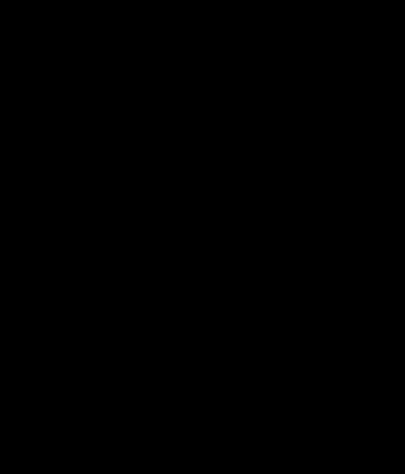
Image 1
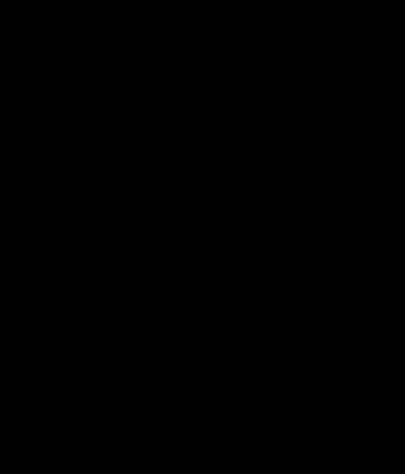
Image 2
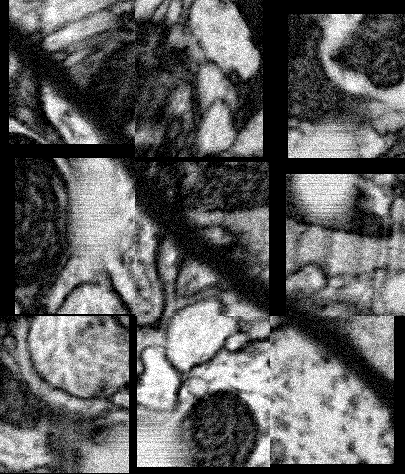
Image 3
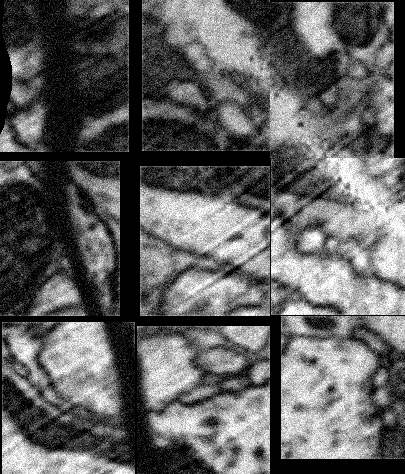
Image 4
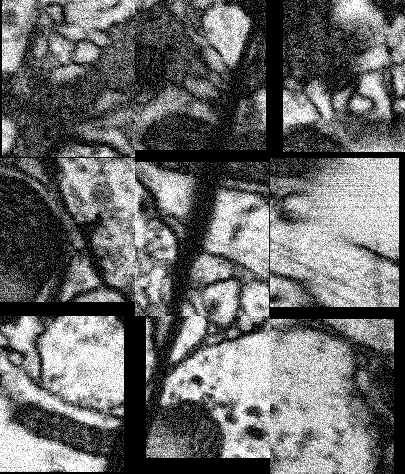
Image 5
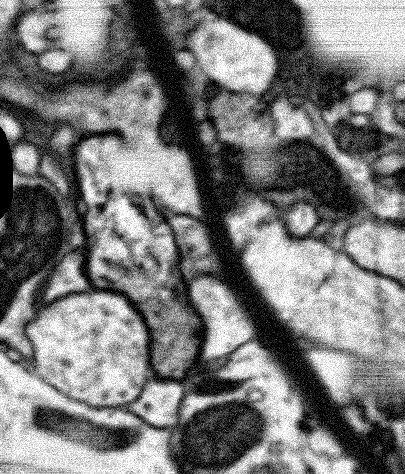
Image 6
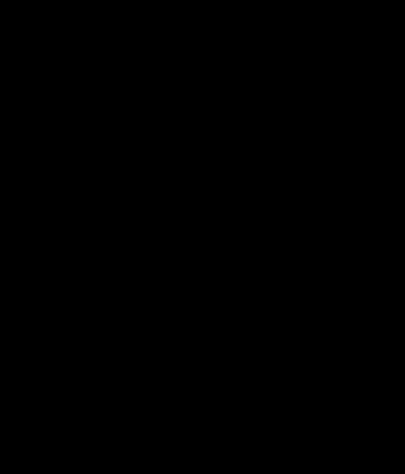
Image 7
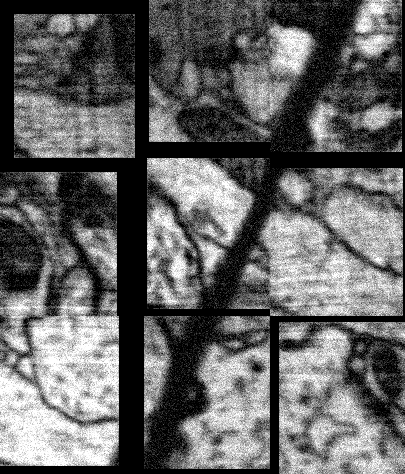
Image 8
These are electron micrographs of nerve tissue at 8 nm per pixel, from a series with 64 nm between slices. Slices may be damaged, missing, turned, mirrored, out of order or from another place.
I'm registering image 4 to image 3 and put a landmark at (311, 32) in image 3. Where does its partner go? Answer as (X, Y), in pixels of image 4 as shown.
(273, 7)

